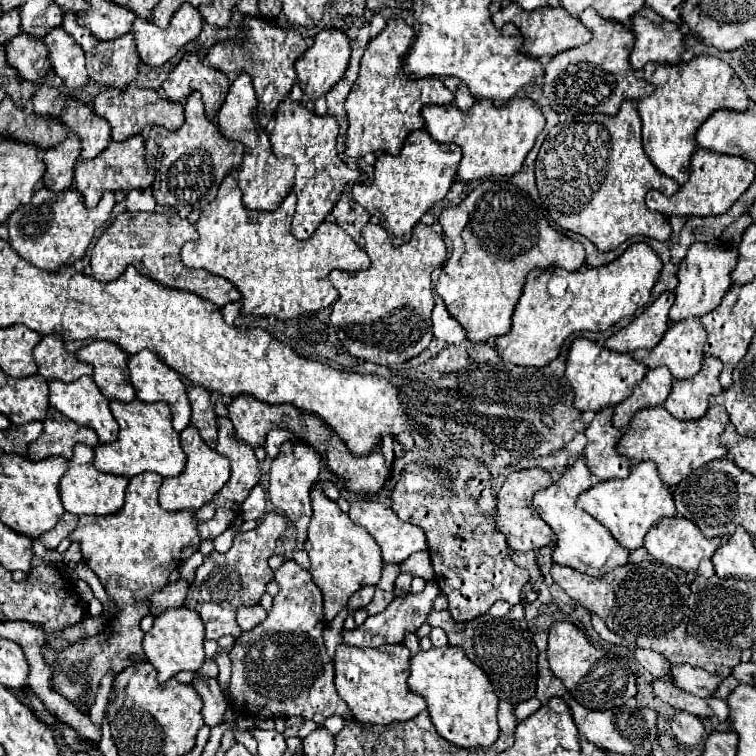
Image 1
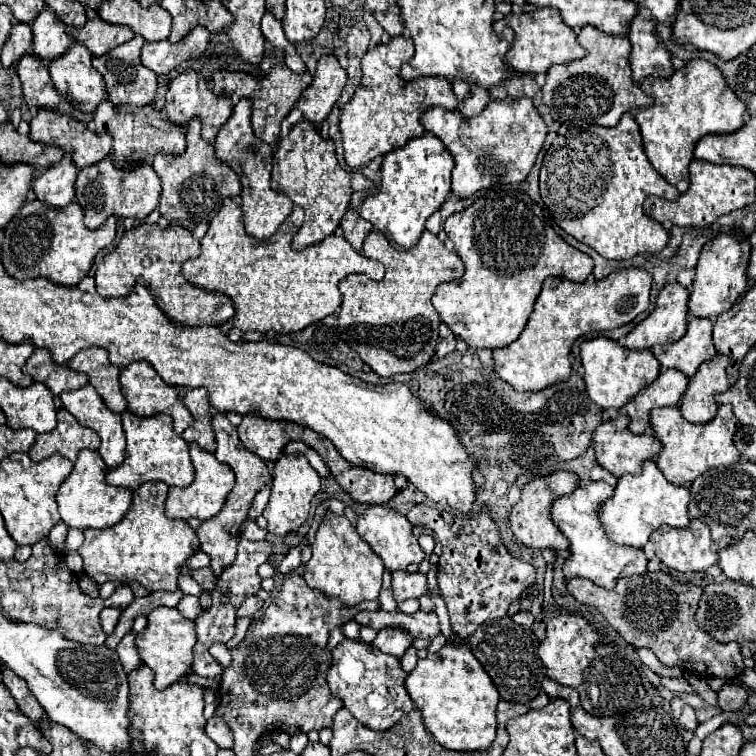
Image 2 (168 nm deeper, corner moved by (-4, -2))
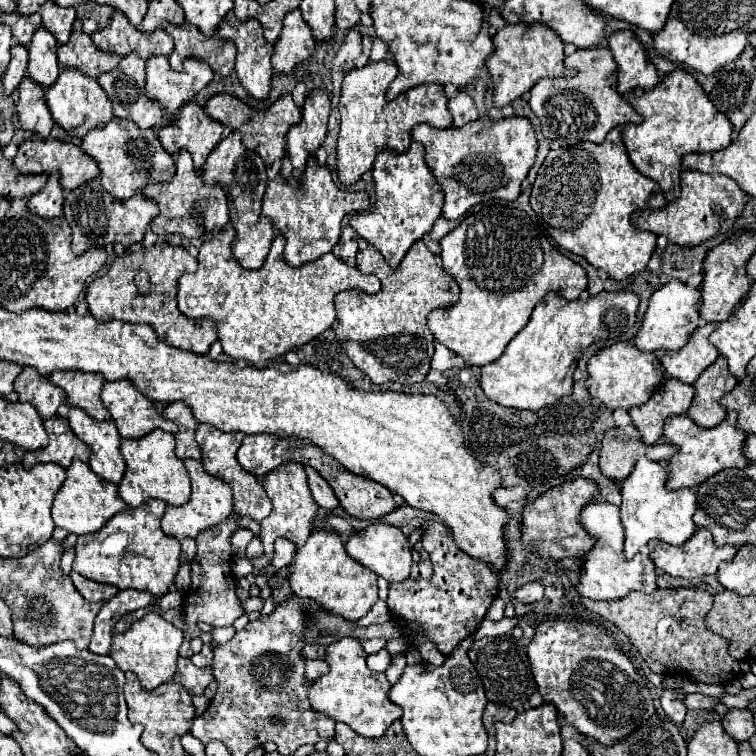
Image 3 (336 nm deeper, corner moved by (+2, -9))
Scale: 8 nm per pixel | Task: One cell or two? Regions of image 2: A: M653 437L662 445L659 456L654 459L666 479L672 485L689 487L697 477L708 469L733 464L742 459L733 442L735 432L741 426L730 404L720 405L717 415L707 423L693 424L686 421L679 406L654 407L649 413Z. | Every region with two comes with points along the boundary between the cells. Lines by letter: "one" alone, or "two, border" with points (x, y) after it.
A: one

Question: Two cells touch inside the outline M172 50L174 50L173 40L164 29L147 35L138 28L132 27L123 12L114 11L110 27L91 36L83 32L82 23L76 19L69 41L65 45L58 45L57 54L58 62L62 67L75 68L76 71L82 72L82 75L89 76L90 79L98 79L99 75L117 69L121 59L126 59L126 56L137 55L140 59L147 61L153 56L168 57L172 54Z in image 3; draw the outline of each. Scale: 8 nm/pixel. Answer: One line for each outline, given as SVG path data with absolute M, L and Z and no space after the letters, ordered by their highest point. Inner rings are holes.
M114 11L110 27L91 35L91 41L99 51L118 55L120 59L137 55L147 61L153 56L168 57L174 50L174 43L165 30L152 32L151 35L132 27L123 12Z
M78 19L73 23L67 44L58 45L57 54L62 67L75 68L90 79L98 79L99 75L114 71L121 62L118 55L99 51L91 41L91 36L83 32Z

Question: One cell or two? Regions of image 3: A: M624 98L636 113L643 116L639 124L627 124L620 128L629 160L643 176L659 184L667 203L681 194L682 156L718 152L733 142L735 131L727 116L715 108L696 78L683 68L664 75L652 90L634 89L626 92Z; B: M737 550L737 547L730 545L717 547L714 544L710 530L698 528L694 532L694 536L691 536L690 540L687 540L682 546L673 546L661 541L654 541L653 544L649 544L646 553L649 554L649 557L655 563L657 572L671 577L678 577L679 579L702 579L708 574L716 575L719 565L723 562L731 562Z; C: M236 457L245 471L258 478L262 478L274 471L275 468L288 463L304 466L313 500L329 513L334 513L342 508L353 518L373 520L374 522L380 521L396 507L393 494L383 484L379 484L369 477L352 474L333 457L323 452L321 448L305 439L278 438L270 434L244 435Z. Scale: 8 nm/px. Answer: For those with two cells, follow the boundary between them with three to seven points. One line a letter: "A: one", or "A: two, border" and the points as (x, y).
A: one
B: one
C: two, border (305, 467), (309, 466), (326, 481), (341, 507)

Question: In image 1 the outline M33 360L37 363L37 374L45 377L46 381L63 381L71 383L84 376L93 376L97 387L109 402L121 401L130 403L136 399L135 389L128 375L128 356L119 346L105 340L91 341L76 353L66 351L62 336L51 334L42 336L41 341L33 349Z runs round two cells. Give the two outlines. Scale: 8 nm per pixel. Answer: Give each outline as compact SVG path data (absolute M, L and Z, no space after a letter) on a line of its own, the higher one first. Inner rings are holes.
M42 336L33 349L33 360L37 363L37 374L46 381L71 383L84 376L93 376L93 367L77 359L76 353L66 351L62 336Z
M105 340L91 341L76 352L77 359L93 367L93 380L109 402L130 403L136 399L128 375L128 356Z

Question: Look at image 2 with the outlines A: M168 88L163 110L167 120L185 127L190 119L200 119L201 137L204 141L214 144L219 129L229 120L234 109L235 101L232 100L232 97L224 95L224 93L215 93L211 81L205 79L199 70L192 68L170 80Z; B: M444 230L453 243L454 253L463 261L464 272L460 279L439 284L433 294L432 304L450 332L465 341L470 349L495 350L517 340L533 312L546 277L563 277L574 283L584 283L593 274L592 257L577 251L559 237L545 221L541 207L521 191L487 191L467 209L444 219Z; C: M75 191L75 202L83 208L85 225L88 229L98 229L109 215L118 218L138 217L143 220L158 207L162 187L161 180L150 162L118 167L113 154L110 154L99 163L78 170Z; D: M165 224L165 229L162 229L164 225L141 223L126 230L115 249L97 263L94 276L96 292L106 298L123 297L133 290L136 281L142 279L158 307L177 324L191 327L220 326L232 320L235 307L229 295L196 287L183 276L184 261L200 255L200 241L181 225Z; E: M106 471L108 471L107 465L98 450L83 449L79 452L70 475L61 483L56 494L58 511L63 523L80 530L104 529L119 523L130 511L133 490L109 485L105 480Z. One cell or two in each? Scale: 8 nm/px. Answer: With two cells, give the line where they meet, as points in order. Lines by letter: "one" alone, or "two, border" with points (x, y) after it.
A: one
B: one
C: one
D: one
E: one

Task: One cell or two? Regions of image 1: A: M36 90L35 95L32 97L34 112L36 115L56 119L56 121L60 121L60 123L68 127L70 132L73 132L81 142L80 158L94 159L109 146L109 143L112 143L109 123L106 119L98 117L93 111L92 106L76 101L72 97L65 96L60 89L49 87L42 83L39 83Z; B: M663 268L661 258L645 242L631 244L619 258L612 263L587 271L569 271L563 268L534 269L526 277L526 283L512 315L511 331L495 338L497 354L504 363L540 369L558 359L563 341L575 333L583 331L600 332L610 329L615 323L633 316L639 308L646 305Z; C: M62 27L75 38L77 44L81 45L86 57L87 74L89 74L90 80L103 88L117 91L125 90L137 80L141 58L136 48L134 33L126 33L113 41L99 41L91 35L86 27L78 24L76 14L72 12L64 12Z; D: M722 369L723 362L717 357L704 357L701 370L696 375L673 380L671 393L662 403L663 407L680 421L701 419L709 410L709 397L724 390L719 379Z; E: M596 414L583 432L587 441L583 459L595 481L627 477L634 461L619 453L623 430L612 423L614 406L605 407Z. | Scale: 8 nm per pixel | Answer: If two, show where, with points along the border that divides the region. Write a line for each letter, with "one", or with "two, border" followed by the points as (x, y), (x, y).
A: one
B: one
C: one
D: one
E: one

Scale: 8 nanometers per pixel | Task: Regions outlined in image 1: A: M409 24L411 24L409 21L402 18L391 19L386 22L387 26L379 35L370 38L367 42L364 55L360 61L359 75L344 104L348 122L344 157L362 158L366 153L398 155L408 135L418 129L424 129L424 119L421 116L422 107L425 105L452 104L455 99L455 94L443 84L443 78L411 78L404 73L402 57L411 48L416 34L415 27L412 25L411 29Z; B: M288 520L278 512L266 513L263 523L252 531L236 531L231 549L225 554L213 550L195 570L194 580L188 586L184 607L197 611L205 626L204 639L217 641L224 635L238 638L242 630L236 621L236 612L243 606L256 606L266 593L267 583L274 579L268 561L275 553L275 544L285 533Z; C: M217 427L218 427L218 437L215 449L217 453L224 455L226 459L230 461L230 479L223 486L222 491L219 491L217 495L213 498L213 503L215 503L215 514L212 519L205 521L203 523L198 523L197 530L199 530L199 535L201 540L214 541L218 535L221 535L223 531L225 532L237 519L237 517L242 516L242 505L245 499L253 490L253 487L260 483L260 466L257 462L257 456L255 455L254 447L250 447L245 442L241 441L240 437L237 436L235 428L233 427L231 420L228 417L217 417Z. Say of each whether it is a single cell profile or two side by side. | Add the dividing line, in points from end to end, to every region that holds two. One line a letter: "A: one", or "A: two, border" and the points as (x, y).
A: one
B: one
C: one

